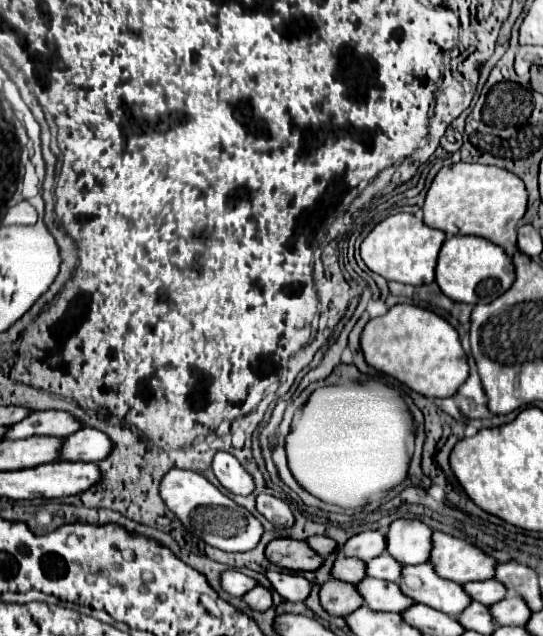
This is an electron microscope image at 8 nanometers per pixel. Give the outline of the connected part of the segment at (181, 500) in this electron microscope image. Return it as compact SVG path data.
M170 469L160 483L160 497L184 523L186 529L192 529L200 539L204 539L208 545L216 549L242 553L252 551L260 543L260 537L264 533L262 523L196 471Z

